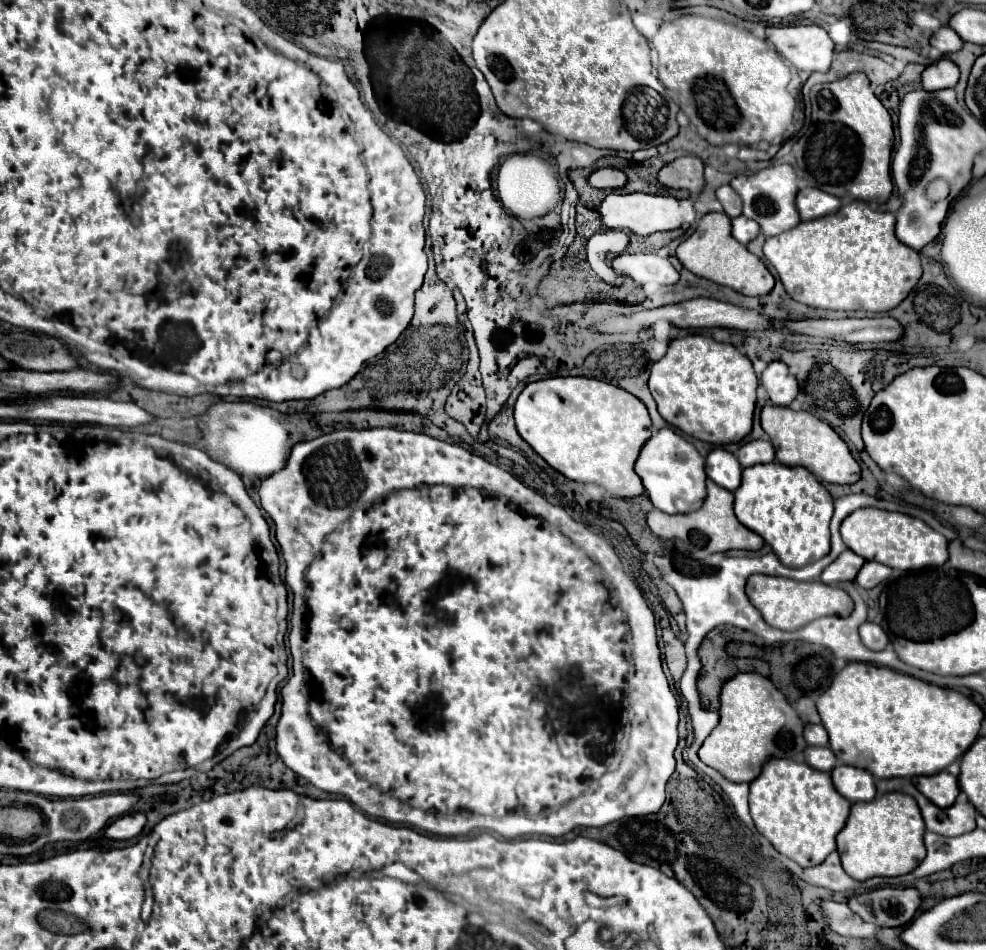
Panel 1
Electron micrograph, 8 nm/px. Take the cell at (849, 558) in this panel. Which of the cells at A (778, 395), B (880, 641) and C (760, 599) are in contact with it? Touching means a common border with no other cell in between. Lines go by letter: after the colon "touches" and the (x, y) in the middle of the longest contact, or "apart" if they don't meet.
A: apart
B: apart
C: touches (828, 583)

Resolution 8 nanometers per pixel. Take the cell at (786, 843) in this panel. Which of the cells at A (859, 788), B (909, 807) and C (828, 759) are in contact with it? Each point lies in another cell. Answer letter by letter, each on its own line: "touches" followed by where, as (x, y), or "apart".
A: touches (838, 791)
B: touches (842, 827)
C: touches (814, 767)

